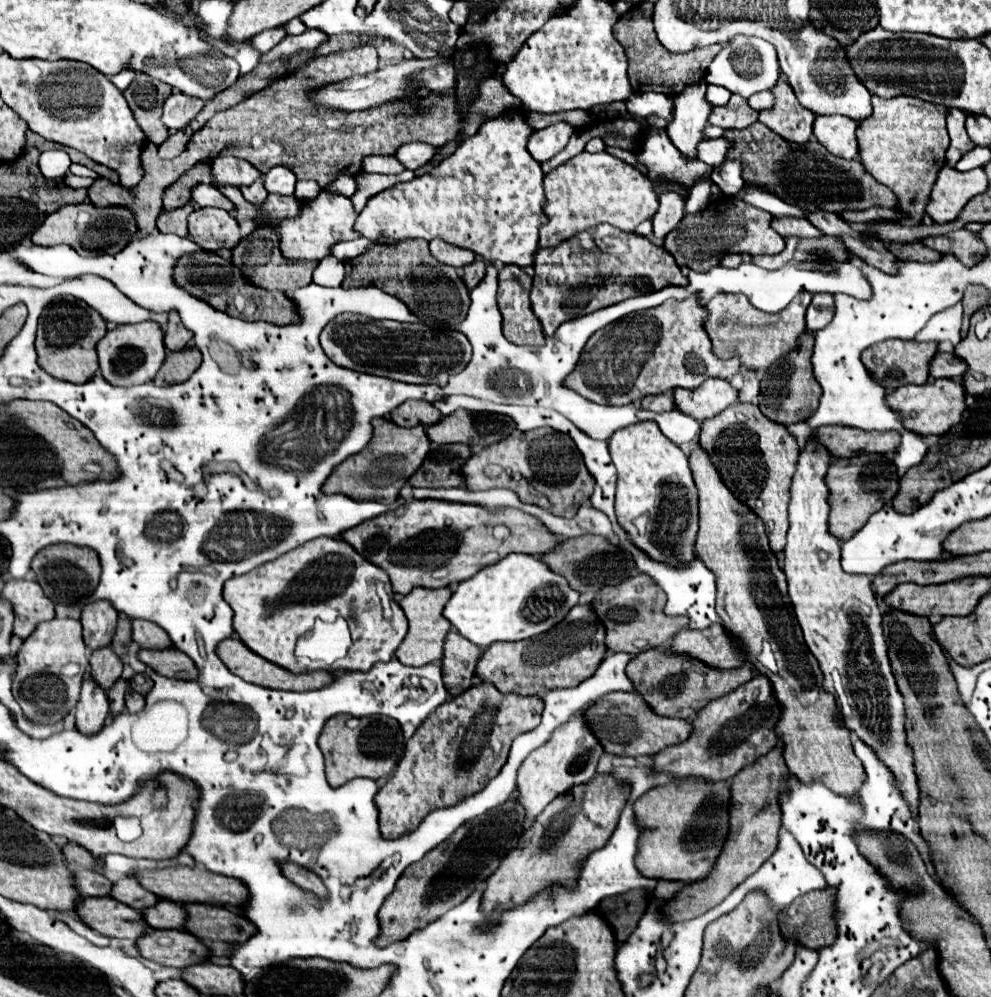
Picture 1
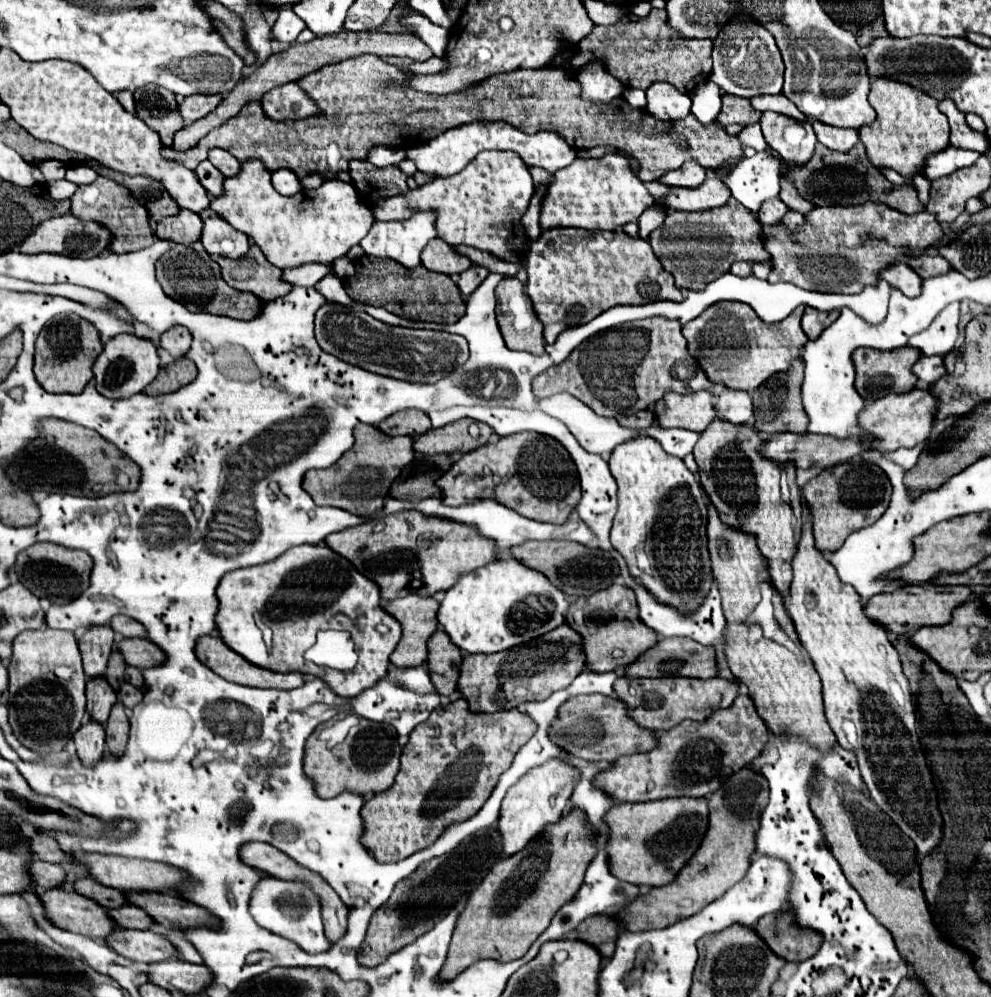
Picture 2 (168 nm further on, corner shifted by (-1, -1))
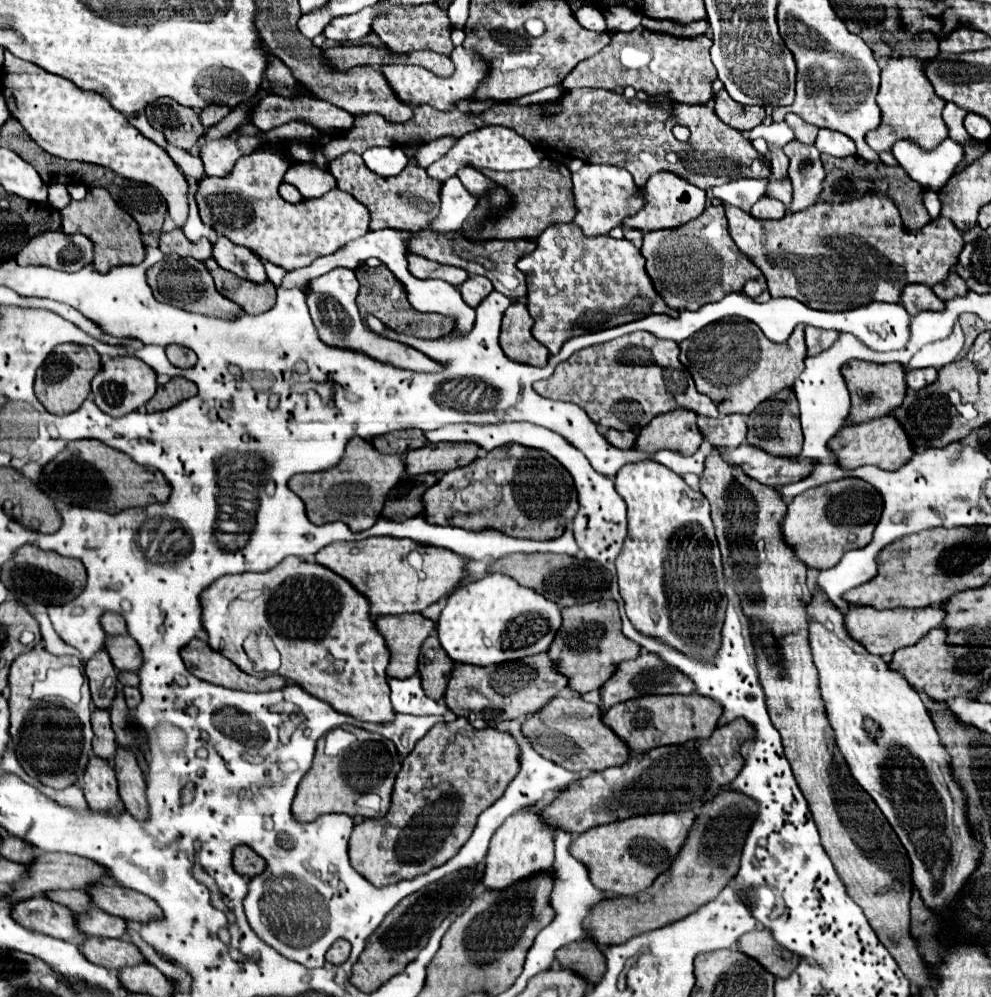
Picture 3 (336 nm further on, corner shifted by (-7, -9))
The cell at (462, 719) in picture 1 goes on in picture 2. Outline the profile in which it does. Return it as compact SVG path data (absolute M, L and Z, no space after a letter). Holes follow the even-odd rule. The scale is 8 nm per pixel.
M464 699L434 709L428 721L410 733L394 785L366 799L362 845L382 863L400 861L430 847L450 825L480 811L498 777L512 765L514 755L534 731L536 723L518 709L478 715L470 713Z

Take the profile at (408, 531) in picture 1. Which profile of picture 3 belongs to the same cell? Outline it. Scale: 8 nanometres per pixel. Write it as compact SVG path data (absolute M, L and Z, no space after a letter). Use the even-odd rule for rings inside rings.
M368 537L364 541L340 541L330 543L316 553L316 563L346 577L372 605L372 615L402 615L420 613L438 599L450 595L466 577L468 559L444 549L422 545L412 539L396 537ZM418 549L422 555L422 569L414 569L408 563L408 553Z

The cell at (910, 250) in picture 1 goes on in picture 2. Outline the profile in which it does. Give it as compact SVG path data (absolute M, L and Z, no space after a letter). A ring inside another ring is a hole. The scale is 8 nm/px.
M920 255L920 257L910 257L908 259L908 265L922 277L934 277L934 275L942 275L942 273L948 273L952 267L940 257L930 257L930 255Z

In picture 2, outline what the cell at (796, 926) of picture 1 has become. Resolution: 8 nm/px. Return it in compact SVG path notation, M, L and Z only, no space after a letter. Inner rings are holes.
M786 909L762 917L754 925L754 931L766 941L766 945L770 945L774 955L790 963L806 961L818 951L822 943L822 937L818 933L810 929L798 929Z

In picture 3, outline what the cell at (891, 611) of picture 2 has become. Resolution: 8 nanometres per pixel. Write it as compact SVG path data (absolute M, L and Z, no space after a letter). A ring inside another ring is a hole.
M868 605L850 609L846 613L846 627L852 639L860 641L870 653L874 655L892 655L900 647L908 647L918 643L930 629L940 627L946 619L946 611L936 605L936 607L922 607L922 609L906 609L906 607L896 607L896 609L874 609Z

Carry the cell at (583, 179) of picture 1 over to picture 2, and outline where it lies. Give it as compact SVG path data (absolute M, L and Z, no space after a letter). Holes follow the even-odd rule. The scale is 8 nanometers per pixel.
M608 153L600 159L576 158L568 167L554 173L556 181L550 185L540 213L542 229L552 227L582 227L588 231L610 229L616 231L624 223L638 221L644 209L654 203L644 183L632 173L626 157Z

